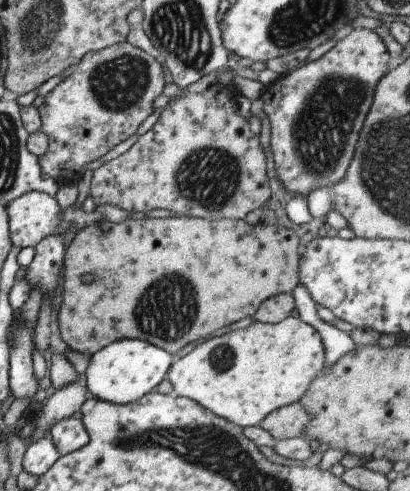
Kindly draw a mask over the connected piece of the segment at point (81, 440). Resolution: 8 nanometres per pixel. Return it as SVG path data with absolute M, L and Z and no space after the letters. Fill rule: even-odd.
M71 416L52 425L48 436L56 446L59 456L73 452L87 442L87 435L83 430L81 420L76 420Z

